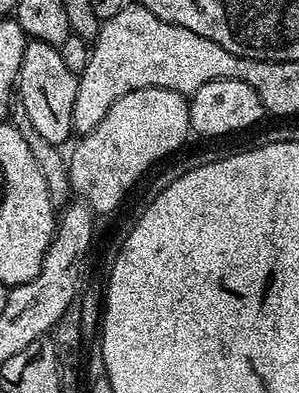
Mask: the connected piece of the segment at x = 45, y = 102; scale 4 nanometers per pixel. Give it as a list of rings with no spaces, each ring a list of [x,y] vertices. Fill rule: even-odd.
[[[29,41],[20,77],[18,79],[18,102],[24,106],[30,124],[50,144],[60,146],[68,137],[73,137],[74,96],[78,92],[78,78],[66,68],[59,49],[45,42]]]

